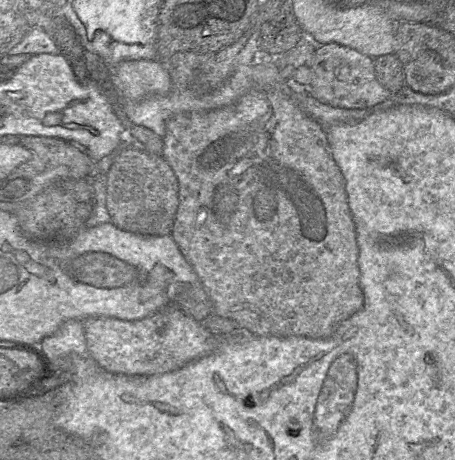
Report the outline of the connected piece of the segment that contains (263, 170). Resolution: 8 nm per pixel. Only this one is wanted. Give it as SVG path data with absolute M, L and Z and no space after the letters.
M254 91L234 103L211 110L184 112L166 123L162 157L172 168L179 187L179 204L171 236L206 290L213 313L236 322L255 336L330 337L336 328L364 306L358 265L359 247L349 208L344 176L335 162L326 129L281 93Z

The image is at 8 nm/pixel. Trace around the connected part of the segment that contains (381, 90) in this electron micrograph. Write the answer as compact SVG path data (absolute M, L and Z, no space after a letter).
M337 43L318 45L310 62L310 69L312 83L308 91L328 105L347 109L369 109L393 94L378 81L374 58Z

